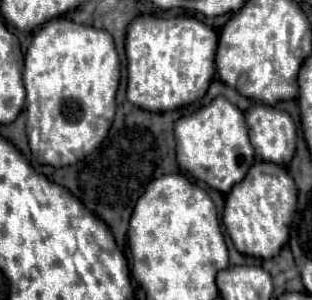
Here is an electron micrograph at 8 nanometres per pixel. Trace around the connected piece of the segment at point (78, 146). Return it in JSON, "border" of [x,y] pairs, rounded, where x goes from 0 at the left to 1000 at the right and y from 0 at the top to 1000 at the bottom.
{"border":[[[192,57],[192,63],[154,70],[147,83],[135,83],[135,97],[122,97],[109,110],[109,130],[103,130],[77,197],[77,290],[83,290],[83,383],[90,383],[83,443],[99,500],[96,547],[119,577],[141,583],[135,570],[122,570],[122,557],[141,557],[141,550],[160,557],[160,573],[192,557],[237,550],[237,543],[263,537],[276,517],[288,517],[301,497],[314,497],[314,483],[333,470],[340,443],[353,437],[353,417],[359,417],[359,397],[365,397],[365,377],[372,377],[378,277],[385,277],[385,197],[378,197],[378,177],[372,177],[372,157],[365,157],[365,130],[346,103],[301,97],[295,83],[250,83],[224,63]]]}

